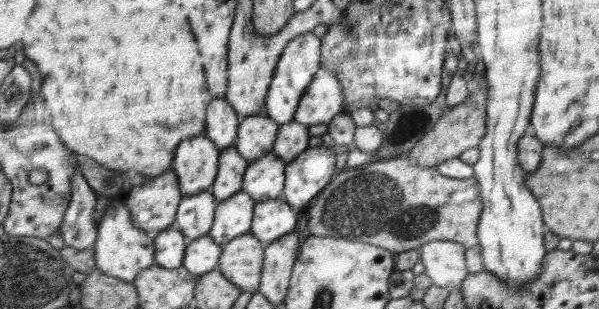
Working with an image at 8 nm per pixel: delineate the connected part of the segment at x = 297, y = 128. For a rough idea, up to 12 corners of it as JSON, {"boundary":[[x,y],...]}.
{"boundary":[[295,119],[282,124],[271,149],[290,163],[308,149],[308,129]]}

